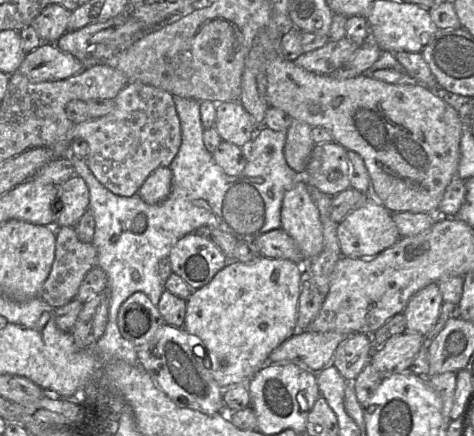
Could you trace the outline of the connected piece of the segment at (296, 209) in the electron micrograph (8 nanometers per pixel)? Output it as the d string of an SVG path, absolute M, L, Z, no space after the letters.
M302 177L283 197L281 229L297 244L304 259L312 259L323 249L323 226L307 184Z

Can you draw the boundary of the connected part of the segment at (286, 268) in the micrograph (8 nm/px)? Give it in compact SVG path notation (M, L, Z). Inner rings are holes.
M260 257L243 263L232 260L213 279L198 290L192 290L186 301L183 329L199 337L203 347L195 347L195 356L202 358L217 384L222 388L247 383L266 364L270 353L297 332L297 304L301 289L302 265L284 259Z

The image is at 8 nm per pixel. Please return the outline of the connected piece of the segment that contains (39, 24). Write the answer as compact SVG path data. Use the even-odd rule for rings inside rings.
M51 4L32 21L31 26L36 30L42 42L56 43L68 31L70 10L59 4Z

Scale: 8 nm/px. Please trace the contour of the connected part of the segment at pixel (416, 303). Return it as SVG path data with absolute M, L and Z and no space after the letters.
M438 283L420 289L402 312L406 319L406 331L426 336L436 324L443 303Z

